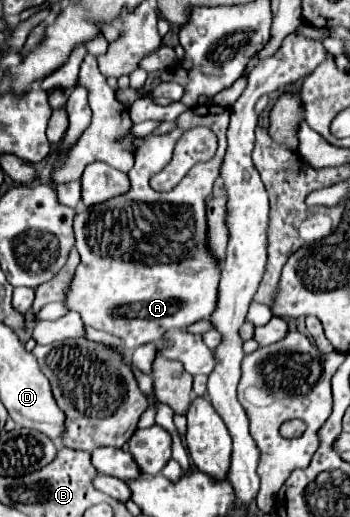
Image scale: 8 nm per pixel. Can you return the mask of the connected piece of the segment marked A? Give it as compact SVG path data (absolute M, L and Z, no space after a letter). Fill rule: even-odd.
M207 103L195 105L177 119L177 127L167 135L147 135L143 138L143 147L135 153L135 165L129 173L131 187L127 193L117 195L105 203L93 207L79 207L75 215L75 245L81 255L81 265L75 271L73 281L65 289L65 307L77 311L85 325L107 331L111 335L123 337L125 343L133 343L133 349L147 343L159 343L161 337L171 329L183 329L195 321L207 319L211 309L215 309L217 285L219 285L219 265L205 247L205 197L211 195L211 187L219 177L219 169L227 151L227 127L229 127L229 109ZM197 125L209 127L217 139L219 149L215 157L207 163L197 163L183 177L183 181L167 191L157 193L149 187L151 175L161 171L169 159L179 137Z

